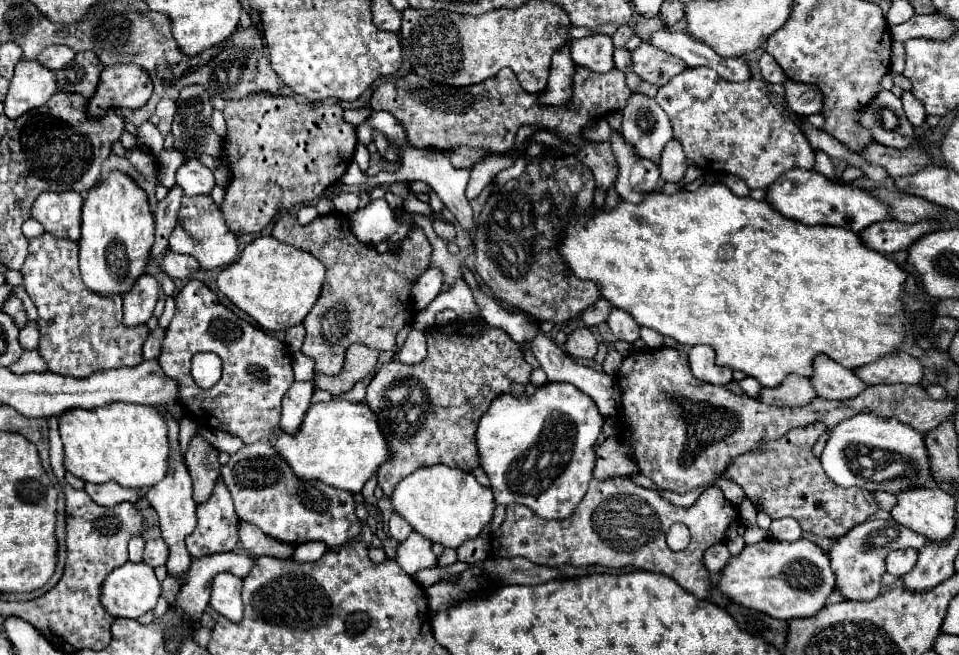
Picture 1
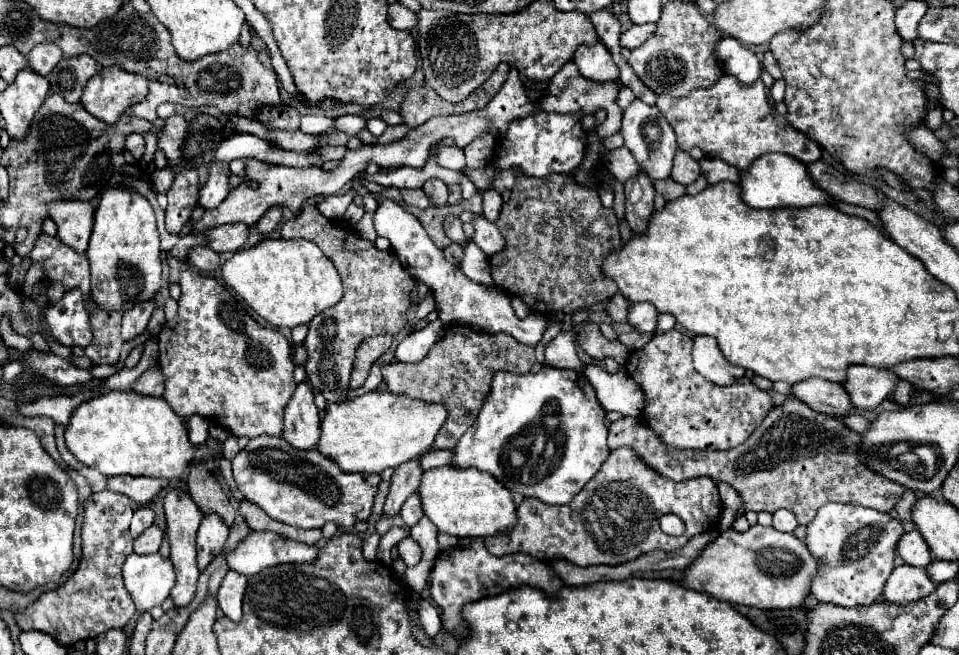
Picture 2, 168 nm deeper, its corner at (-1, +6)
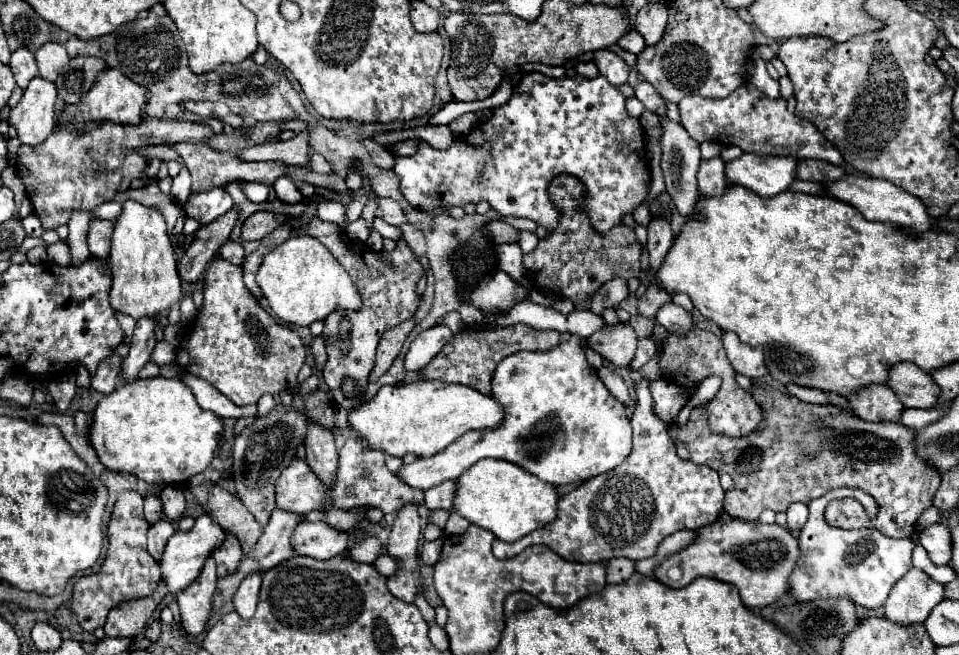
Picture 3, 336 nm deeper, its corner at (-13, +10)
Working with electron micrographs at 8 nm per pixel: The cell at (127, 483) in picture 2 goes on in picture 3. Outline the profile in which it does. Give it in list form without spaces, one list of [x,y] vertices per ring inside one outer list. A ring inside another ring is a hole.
[[[176,486],[162,488],[160,500],[164,506],[164,516],[168,520],[180,520],[182,518],[184,508],[186,508],[186,500],[184,500],[184,494],[180,488],[176,488]]]

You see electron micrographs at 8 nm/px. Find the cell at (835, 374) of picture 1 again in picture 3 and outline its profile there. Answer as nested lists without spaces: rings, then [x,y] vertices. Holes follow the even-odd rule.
[[[898,362],[890,366],[886,386],[894,388],[894,394],[906,408],[932,408],[940,394],[930,374],[912,362]]]

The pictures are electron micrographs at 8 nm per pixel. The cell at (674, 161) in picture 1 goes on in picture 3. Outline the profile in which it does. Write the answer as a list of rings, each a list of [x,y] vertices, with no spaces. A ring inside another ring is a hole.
[[[720,158],[700,160],[698,168],[698,190],[702,196],[720,196],[726,188],[724,162]]]

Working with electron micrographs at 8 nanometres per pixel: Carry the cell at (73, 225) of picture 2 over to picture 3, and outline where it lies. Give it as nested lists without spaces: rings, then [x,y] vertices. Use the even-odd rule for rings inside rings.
[[[92,218],[90,220],[88,238],[86,238],[90,254],[94,254],[98,258],[106,258],[108,256],[112,230],[114,230],[114,222],[110,222],[110,220],[102,220],[102,218]]]

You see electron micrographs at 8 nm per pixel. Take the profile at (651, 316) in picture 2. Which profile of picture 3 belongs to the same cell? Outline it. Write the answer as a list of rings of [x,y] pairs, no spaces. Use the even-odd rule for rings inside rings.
[[[668,302],[658,310],[656,322],[660,322],[670,334],[686,334],[692,328],[692,314],[688,314],[678,304]]]

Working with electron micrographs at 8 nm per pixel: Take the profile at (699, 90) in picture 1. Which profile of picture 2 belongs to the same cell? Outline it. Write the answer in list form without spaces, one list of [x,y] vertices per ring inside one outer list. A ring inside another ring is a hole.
[[[724,74],[712,88],[698,88],[682,100],[658,96],[656,106],[676,132],[680,150],[688,152],[698,146],[708,158],[726,160],[738,170],[746,170],[754,158],[766,152],[782,152],[804,164],[818,162],[822,154],[814,140],[792,128],[788,122],[786,128],[778,126],[774,118],[774,102],[760,80],[752,86],[742,86],[734,76]]]

